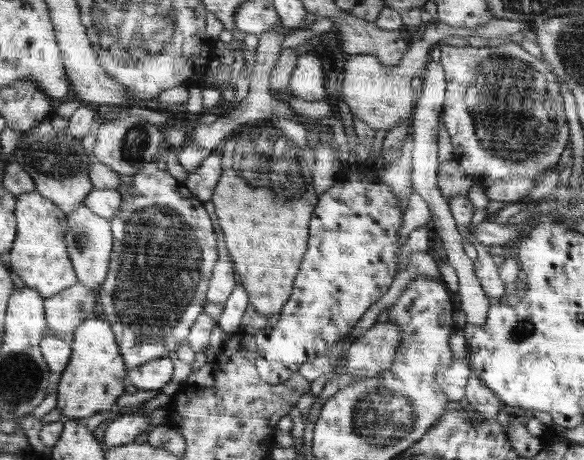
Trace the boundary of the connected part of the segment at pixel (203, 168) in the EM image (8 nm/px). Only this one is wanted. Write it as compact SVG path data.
M218 150L205 157L193 172L187 172L187 183L191 195L205 201L212 199L213 192L222 174L222 159Z

